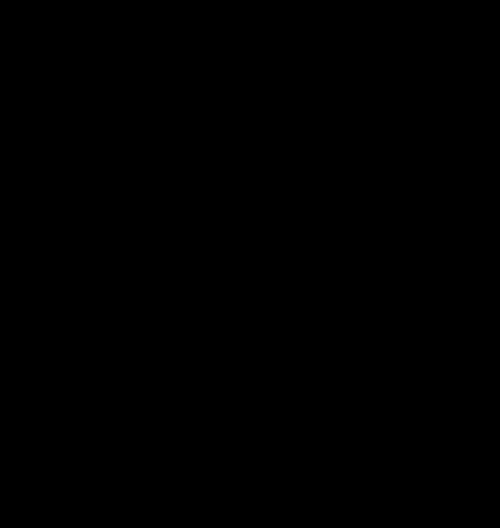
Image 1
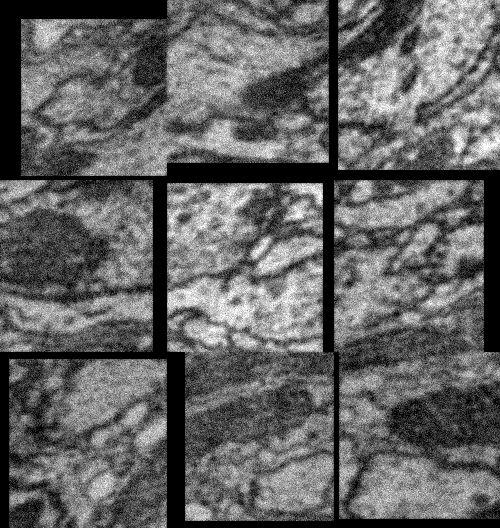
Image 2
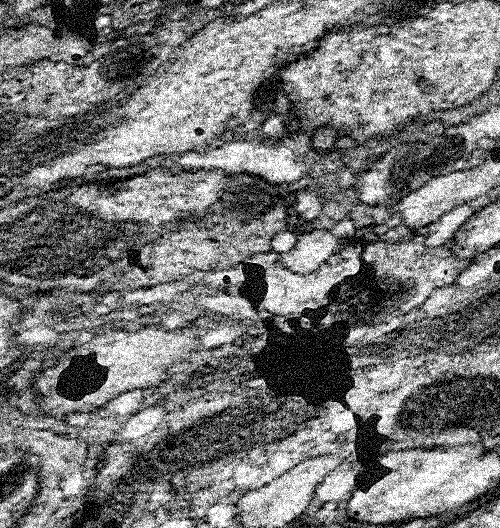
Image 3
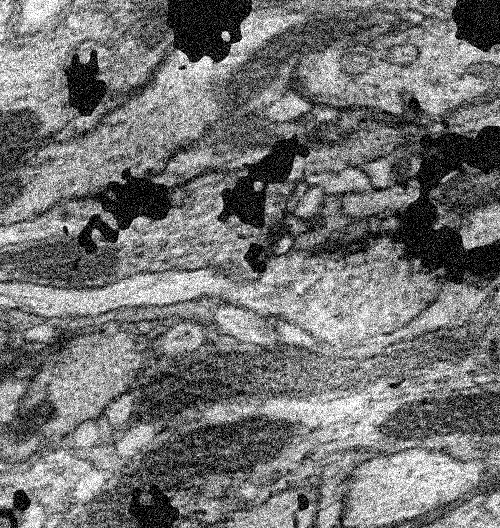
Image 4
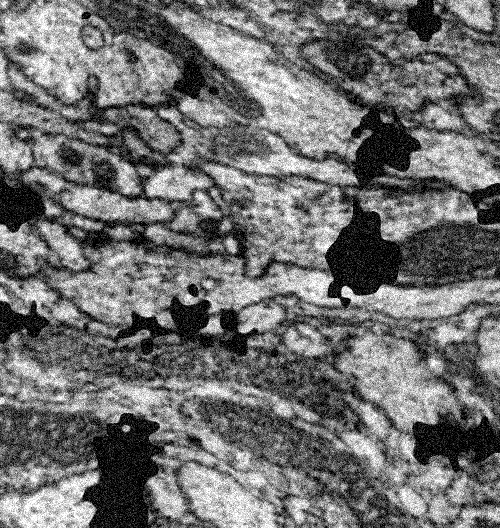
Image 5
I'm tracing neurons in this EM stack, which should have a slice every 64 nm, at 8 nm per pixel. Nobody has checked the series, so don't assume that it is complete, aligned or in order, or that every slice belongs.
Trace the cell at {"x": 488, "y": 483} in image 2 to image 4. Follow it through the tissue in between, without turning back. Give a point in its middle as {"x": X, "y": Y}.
{"x": 380, "y": 493}

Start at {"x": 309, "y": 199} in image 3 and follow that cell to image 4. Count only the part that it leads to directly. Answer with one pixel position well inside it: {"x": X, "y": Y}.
{"x": 312, "y": 204}

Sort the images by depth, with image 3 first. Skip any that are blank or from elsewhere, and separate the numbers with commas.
3, 2, 5, 4

